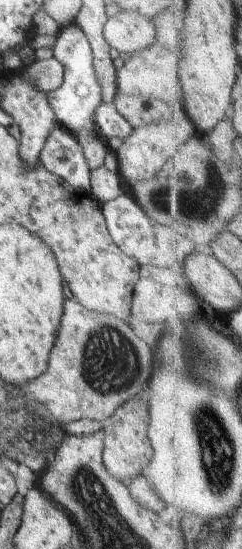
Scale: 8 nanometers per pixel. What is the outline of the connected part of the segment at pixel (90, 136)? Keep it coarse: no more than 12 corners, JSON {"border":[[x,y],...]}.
{"border":[[74,20],[58,29],[53,57],[62,83],[45,93],[88,170],[105,143],[92,125],[102,104],[92,52]]}

